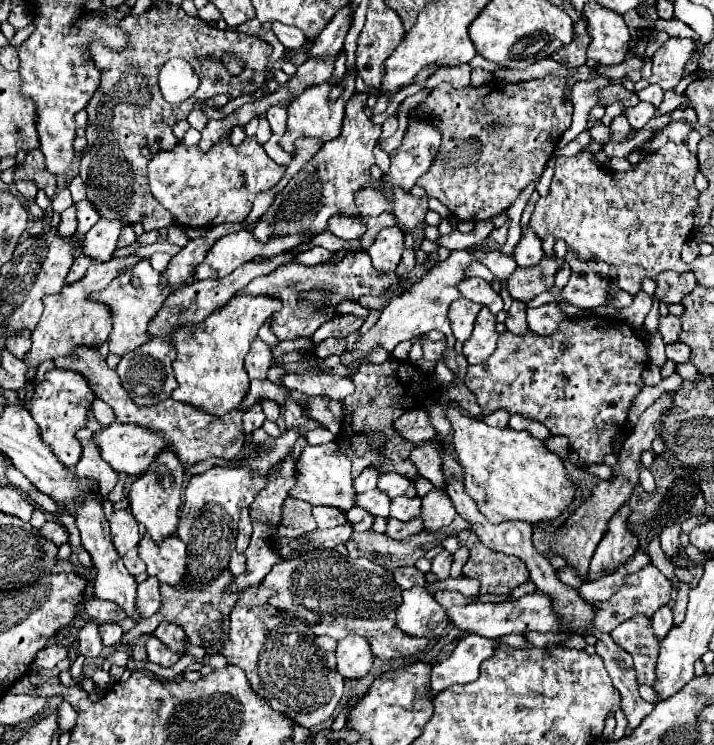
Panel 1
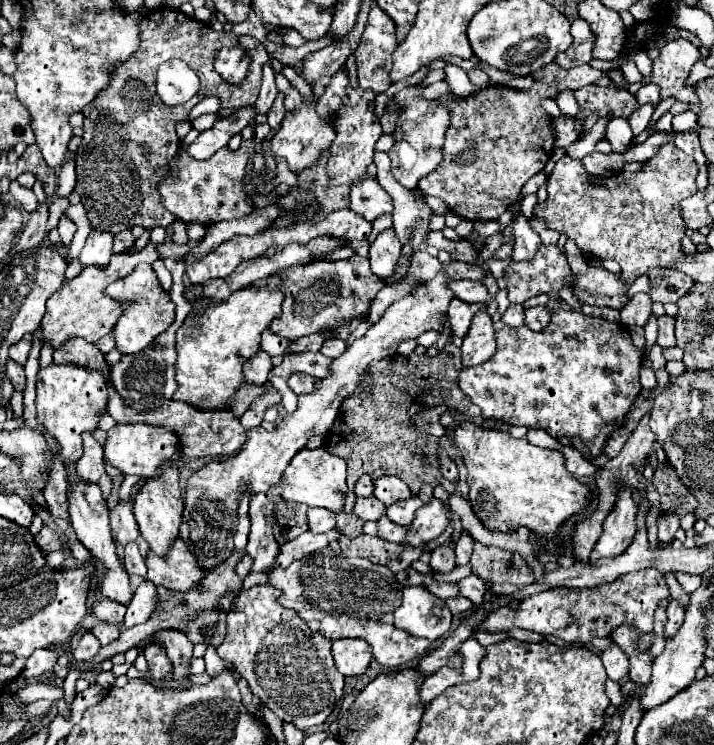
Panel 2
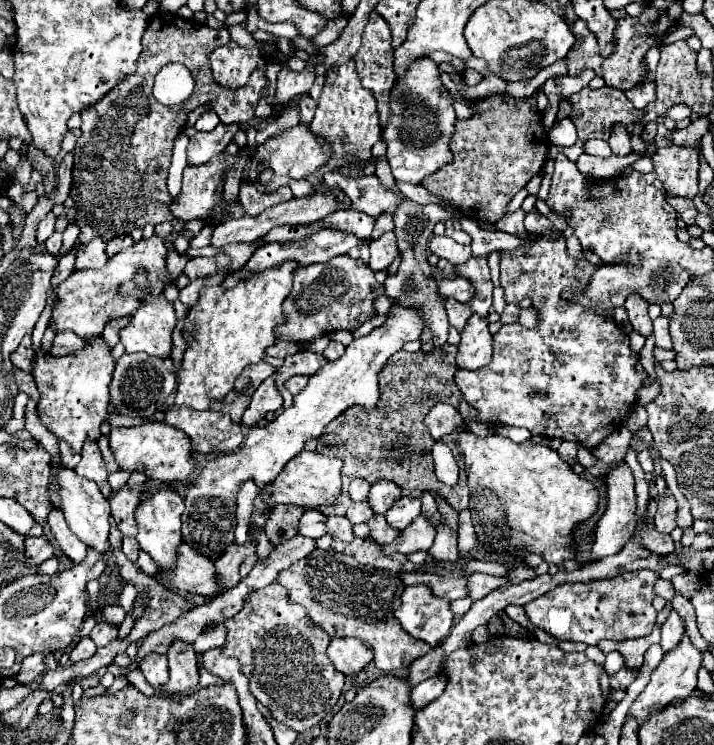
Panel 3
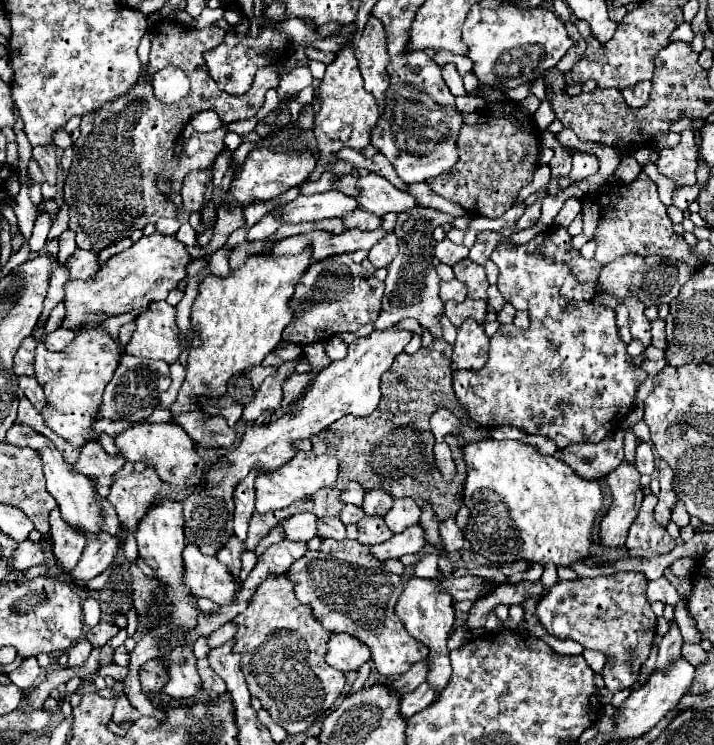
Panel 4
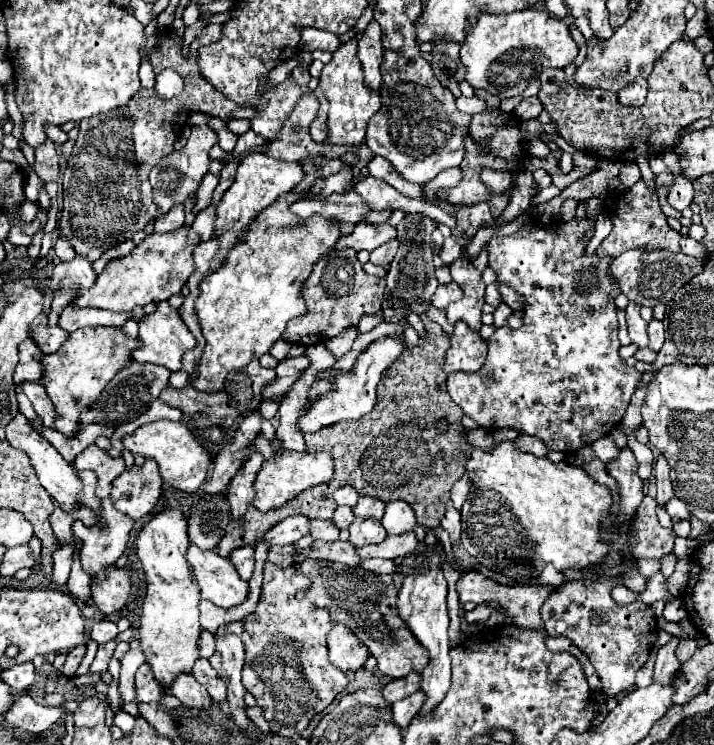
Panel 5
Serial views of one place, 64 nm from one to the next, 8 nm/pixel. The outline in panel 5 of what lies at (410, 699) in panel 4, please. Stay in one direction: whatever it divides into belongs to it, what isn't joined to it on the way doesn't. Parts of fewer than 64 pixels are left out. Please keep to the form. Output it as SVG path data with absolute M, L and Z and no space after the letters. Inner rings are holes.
M414 692L410 696L406 696L404 700L392 704L392 718L394 718L394 724L398 728L406 728L410 724L410 720L418 714L418 710L422 708L424 704L424 694L422 692Z

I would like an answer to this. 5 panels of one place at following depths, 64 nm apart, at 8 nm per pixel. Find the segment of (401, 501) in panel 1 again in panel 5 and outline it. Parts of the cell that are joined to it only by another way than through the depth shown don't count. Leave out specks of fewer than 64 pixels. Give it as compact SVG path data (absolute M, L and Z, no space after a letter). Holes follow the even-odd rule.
M402 500L388 502L386 510L384 510L384 516L382 516L382 526L386 528L388 534L410 532L416 526L414 510L408 504L404 504Z

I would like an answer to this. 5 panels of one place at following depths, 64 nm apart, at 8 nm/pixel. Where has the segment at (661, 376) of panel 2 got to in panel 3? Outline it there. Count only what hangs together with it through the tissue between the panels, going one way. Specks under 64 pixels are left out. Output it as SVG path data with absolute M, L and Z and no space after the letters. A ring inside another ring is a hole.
M655 380L654 383L646 387L644 389L644 386L641 387L637 392L637 400L642 405L648 404L648 402L651 402L656 396L660 393L660 383L659 381Z

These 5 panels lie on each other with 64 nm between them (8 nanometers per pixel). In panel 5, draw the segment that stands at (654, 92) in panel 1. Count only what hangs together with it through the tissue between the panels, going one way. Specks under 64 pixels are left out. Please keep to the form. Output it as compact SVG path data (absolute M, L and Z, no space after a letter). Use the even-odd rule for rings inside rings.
M634 80L630 86L626 86L620 94L618 100L624 106L642 106L646 100L646 92L648 92L648 84L646 80Z

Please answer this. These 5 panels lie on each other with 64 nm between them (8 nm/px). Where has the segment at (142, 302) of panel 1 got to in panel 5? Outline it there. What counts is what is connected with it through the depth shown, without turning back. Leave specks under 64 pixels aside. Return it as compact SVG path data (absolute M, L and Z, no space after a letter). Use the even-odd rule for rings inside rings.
M168 302L164 304L158 304L158 310L154 314L148 314L142 318L140 322L140 348L132 352L132 358L140 364L160 364L164 368L168 368L170 372L176 372L176 370L182 370L182 354L186 350L192 350L196 348L196 340L194 336L190 334L188 326L182 322L178 310L174 310Z

